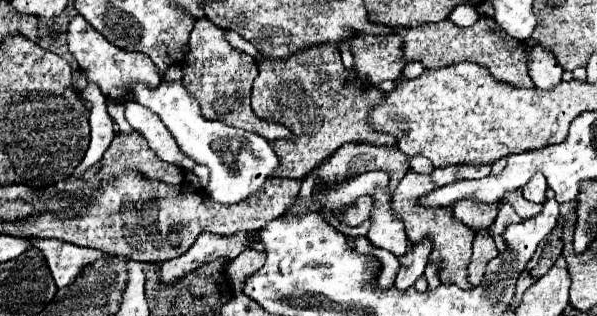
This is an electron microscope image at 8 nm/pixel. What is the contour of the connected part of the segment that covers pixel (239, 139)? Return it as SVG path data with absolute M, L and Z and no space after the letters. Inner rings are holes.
M161 81L157 89L149 89L149 85L129 83L125 85L127 101L137 101L139 105L151 109L161 117L171 135L175 137L179 149L191 157L193 161L207 165L211 169L211 181L207 185L207 195L219 203L239 203L249 195L257 193L261 185L273 177L271 173L279 167L279 159L273 153L267 139L257 133L249 133L245 129L229 127L221 121L209 121L201 115L199 101L185 89L183 81Z

